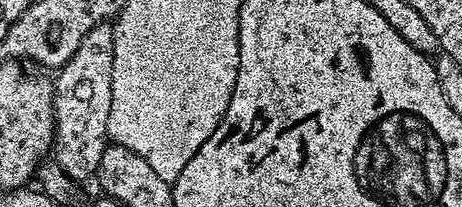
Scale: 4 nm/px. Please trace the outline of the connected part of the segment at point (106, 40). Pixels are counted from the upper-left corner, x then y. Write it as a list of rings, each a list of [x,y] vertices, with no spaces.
[[[111,22],[100,23],[94,29],[90,29],[90,33],[82,39],[82,45],[78,45],[78,49],[74,49],[74,57],[70,57],[70,61],[66,61],[64,67],[59,68],[54,75],[54,86],[52,88],[52,96],[54,97],[54,115],[56,117],[56,136],[52,138],[51,154],[59,167],[71,179],[77,181],[91,180],[95,176],[98,169],[98,161],[102,161],[102,153],[110,146],[108,138],[108,122],[110,121],[110,101],[112,100],[112,90],[114,89],[114,33],[112,32],[113,24]]]

